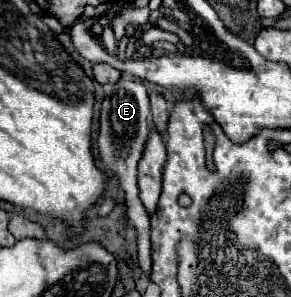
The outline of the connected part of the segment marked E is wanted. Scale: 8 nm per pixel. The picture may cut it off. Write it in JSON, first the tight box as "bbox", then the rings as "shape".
{"bbox":[97,77,151,277],"shape":[[[123,77],[113,85],[113,91],[105,93],[103,105],[101,105],[101,117],[99,117],[99,137],[97,137],[97,149],[99,159],[105,165],[105,169],[111,169],[121,189],[125,191],[125,207],[129,213],[131,225],[135,225],[137,231],[137,253],[139,253],[139,267],[141,271],[151,277],[151,217],[147,215],[143,203],[139,201],[139,189],[137,189],[137,165],[143,157],[143,149],[149,139],[149,121],[151,121],[151,109],[149,109],[149,95],[141,81],[135,81],[131,77]]]}

